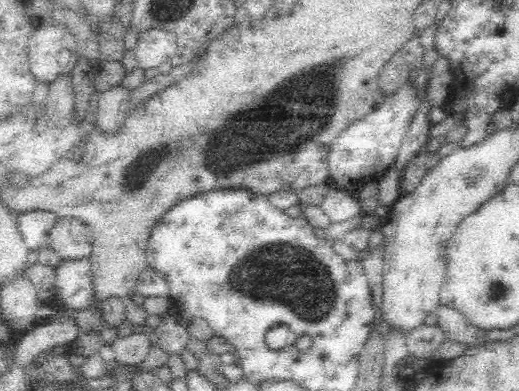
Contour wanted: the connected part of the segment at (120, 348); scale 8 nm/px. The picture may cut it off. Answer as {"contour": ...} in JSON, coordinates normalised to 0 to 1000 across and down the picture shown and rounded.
{"contour":[[[276,847],[272,852],[254,849],[243,862],[222,862],[214,872],[202,872],[202,885],[218,898],[222,931],[260,934],[276,923],[287,895],[295,887],[293,872]]]}

